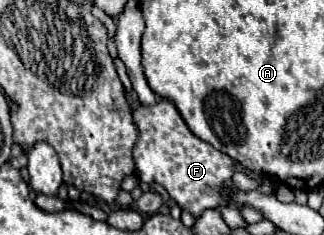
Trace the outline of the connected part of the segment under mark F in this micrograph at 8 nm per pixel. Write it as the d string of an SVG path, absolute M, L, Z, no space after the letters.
M159 99L159 103L153 107L137 105L133 109L133 119L139 129L139 141L135 145L133 159L137 167L137 177L141 181L161 183L171 199L195 217L201 215L201 211L205 209L215 209L221 203L227 203L219 195L219 187L223 183L233 185L233 161L225 153L195 137L171 101Z

